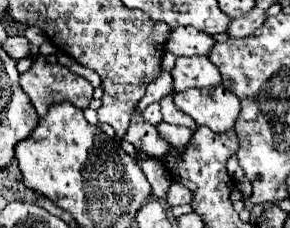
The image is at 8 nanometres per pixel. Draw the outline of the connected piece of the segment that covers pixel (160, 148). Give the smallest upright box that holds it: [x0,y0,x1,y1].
[124,110,170,160]

